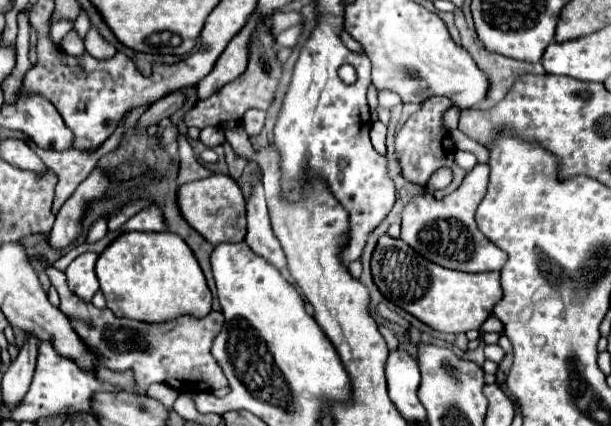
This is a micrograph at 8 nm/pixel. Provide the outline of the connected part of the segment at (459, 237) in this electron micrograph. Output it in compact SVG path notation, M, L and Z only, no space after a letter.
M477 164L473 170L467 172L463 184L445 196L443 200L427 198L427 190L431 192L429 184L423 188L423 194L409 200L401 214L401 240L407 242L415 252L425 256L427 260L461 272L491 272L501 270L507 262L507 254L497 248L475 224L475 210L485 196L489 180L489 166Z

